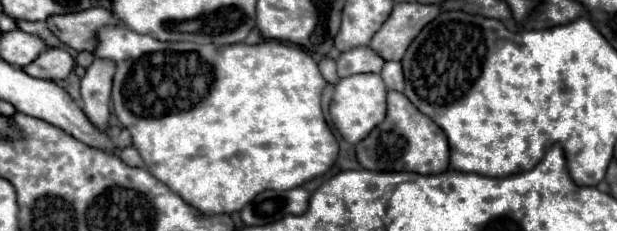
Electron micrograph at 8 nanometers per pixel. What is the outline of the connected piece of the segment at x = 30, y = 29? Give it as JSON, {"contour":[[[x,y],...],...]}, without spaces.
{"contour":[[[18,21],[18,27],[20,27],[22,31],[26,31],[26,33],[30,33],[30,35],[40,37],[40,39],[42,39],[46,45],[50,45],[50,47],[58,47],[58,45],[60,45],[60,41],[50,33],[50,29],[46,27],[44,21],[34,21],[34,23],[30,23],[30,21]]]}

